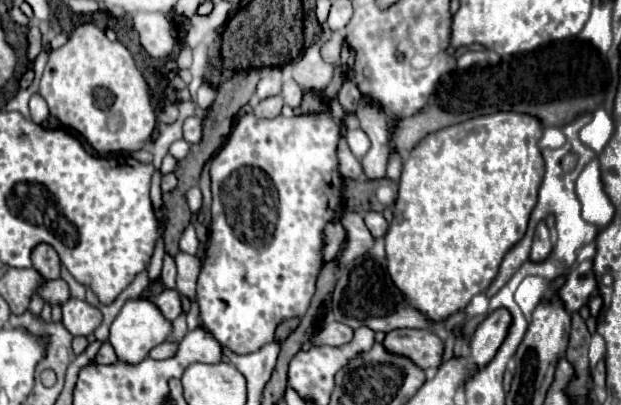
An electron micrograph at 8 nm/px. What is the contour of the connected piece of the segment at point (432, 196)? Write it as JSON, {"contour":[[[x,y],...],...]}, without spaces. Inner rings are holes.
{"contour":[[[495,112],[493,114],[477,116],[475,120],[465,120],[463,124],[453,124],[447,128],[441,128],[437,132],[427,134],[407,156],[403,162],[403,172],[399,180],[399,196],[393,208],[393,220],[389,224],[389,230],[385,234],[385,252],[387,252],[387,272],[393,280],[393,284],[401,290],[405,296],[405,302],[419,310],[427,320],[431,322],[443,322],[451,314],[463,310],[475,294],[481,294],[489,288],[489,284],[495,280],[499,264],[503,256],[523,238],[529,222],[529,214],[537,204],[537,190],[543,180],[543,156],[539,150],[539,138],[543,134],[543,128],[539,120],[533,116],[523,116],[517,112]]]}

